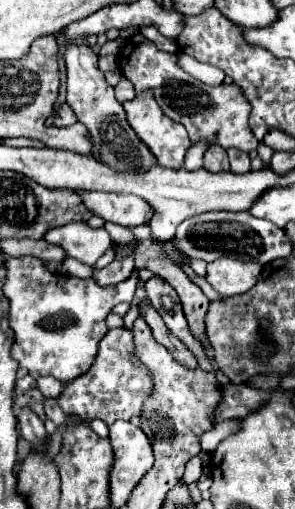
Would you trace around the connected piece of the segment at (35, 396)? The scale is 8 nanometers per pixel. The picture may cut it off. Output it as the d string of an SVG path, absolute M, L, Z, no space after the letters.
M30 389L30 391L26 391L24 395L20 395L20 397L18 397L18 403L24 405L24 407L30 407L42 421L46 421L44 407L42 407L42 403L44 403L44 395L42 395L38 389Z

